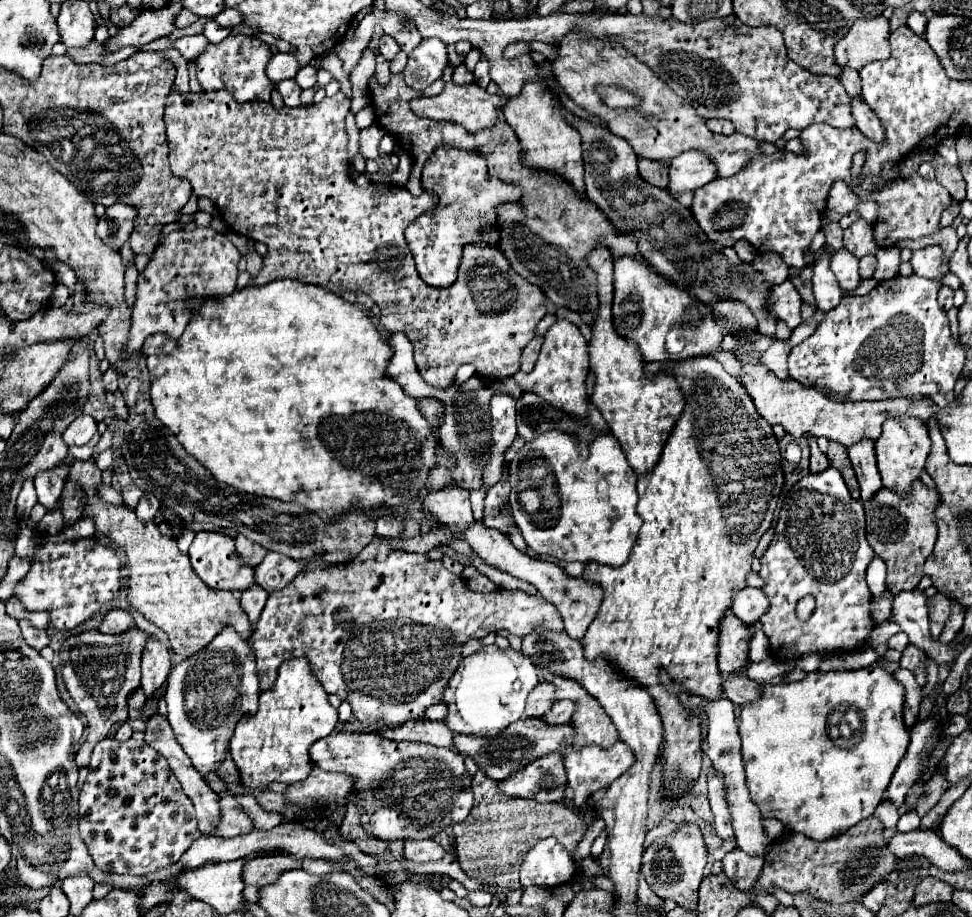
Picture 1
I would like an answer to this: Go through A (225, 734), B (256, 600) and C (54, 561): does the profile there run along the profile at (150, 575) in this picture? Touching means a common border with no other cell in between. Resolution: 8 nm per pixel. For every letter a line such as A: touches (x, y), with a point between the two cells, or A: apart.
A: touches (215, 636)
B: touches (244, 611)
C: touches (120, 552)

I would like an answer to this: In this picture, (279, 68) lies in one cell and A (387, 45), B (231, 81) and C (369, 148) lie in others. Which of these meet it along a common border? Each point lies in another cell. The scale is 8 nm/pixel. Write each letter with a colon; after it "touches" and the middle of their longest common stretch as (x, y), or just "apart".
A: apart
B: touches (266, 71)
C: apart

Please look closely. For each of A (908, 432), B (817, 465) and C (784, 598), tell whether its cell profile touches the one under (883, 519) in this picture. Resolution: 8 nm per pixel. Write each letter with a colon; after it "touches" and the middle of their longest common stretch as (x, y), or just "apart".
A: touches (902, 495)
B: apart
C: touches (865, 530)

